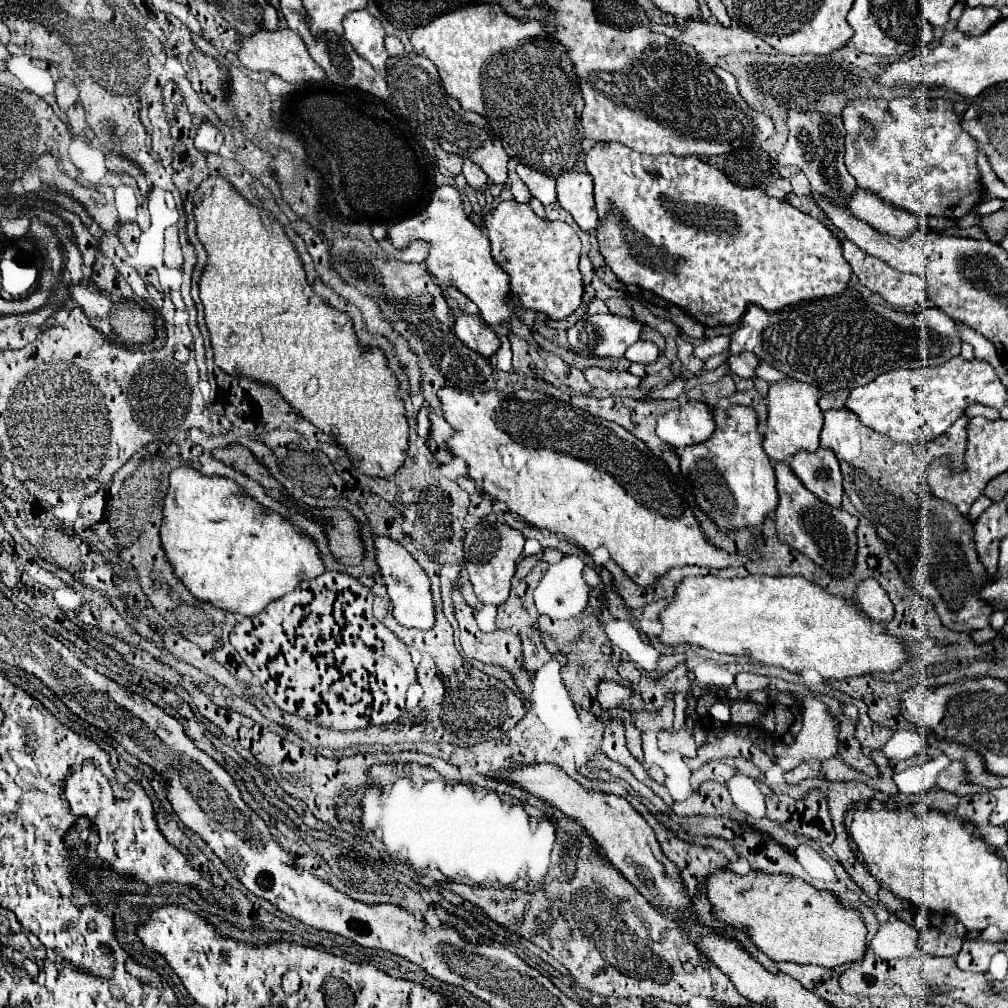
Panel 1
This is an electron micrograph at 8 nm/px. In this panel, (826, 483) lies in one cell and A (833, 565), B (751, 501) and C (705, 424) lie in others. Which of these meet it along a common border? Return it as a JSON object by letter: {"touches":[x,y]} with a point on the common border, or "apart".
{"A":{"touches":[810,492]},"B":"apart","C":"apart"}

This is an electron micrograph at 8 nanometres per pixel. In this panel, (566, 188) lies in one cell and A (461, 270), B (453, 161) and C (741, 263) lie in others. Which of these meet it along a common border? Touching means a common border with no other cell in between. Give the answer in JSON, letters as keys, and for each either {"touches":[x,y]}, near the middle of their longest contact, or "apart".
{"A":"apart","B":"apart","C":{"touches":[594,200]}}

